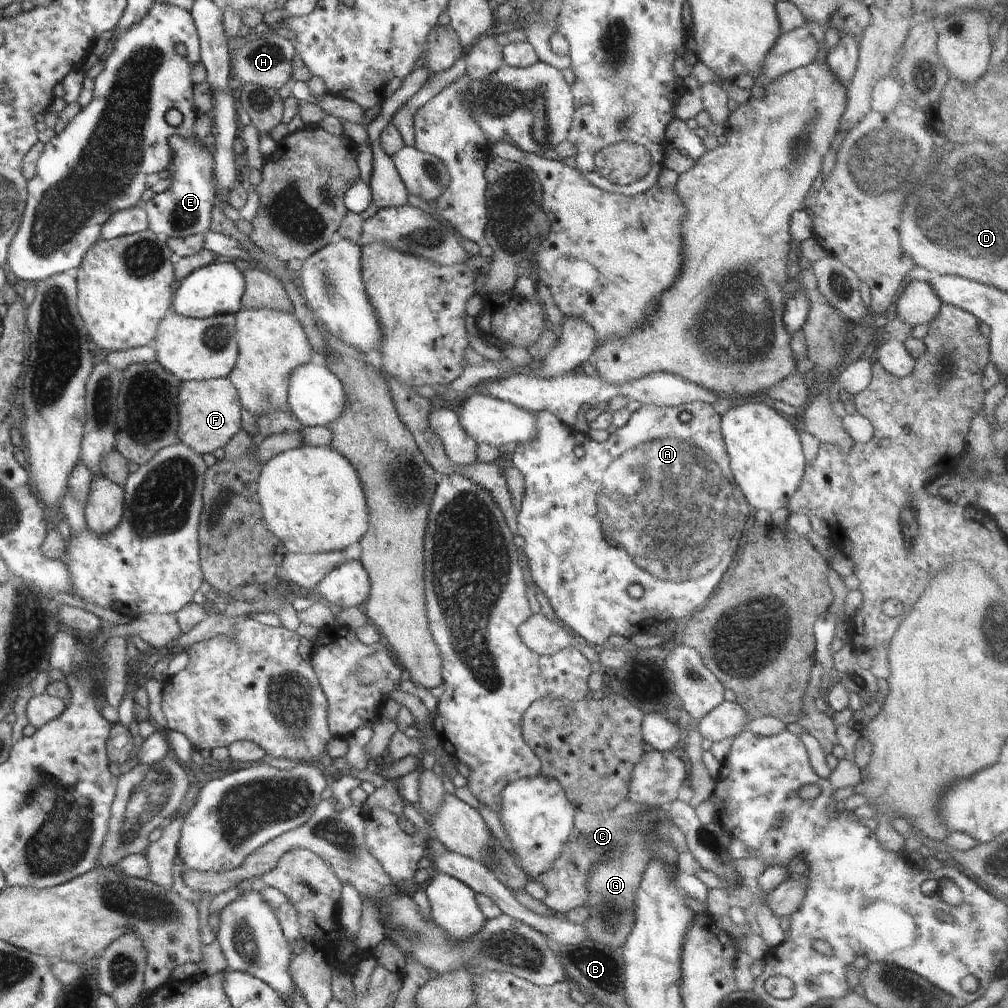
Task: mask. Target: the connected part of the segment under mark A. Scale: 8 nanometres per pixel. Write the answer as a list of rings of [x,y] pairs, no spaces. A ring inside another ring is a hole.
[[[692,402],[672,407],[660,407],[652,404],[644,404],[632,413],[630,420],[622,428],[610,434],[606,442],[598,443],[587,434],[564,425],[552,412],[540,411],[534,413],[536,416],[536,436],[517,446],[514,456],[509,461],[524,476],[525,494],[522,500],[520,513],[517,514],[518,537],[526,561],[528,570],[534,584],[540,588],[540,592],[548,598],[549,607],[554,609],[556,617],[561,624],[569,628],[578,640],[603,649],[607,645],[608,638],[612,635],[620,635],[630,639],[637,634],[647,632],[657,622],[666,623],[675,620],[684,623],[687,618],[702,608],[707,603],[707,598],[714,588],[721,584],[724,572],[732,568],[732,556],[737,553],[738,540],[742,536],[742,530],[747,519],[755,519],[756,509],[752,507],[742,495],[738,484],[726,478],[732,478],[729,466],[729,457],[726,452],[725,443],[721,434],[719,416],[710,404],[704,402]],[[688,412],[688,422],[680,420],[680,414]],[[702,498],[716,498],[716,504],[702,506]]]

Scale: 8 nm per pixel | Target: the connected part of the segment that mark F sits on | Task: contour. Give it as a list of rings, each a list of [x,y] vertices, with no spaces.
[[[216,378],[202,381],[182,381],[178,390],[179,426],[176,428],[178,438],[186,446],[194,448],[198,454],[212,454],[217,449],[224,449],[226,444],[243,429],[242,406],[236,386],[228,378]]]

